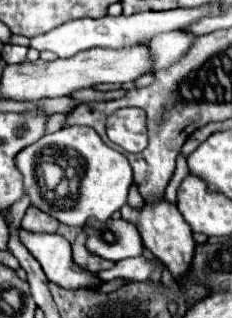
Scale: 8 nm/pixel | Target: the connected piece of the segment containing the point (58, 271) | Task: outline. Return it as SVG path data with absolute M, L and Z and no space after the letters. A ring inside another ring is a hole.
M21 231L19 237L31 255L39 261L51 283L71 291L97 287L101 283L97 275L73 263L71 243L61 235L33 235L29 231Z

